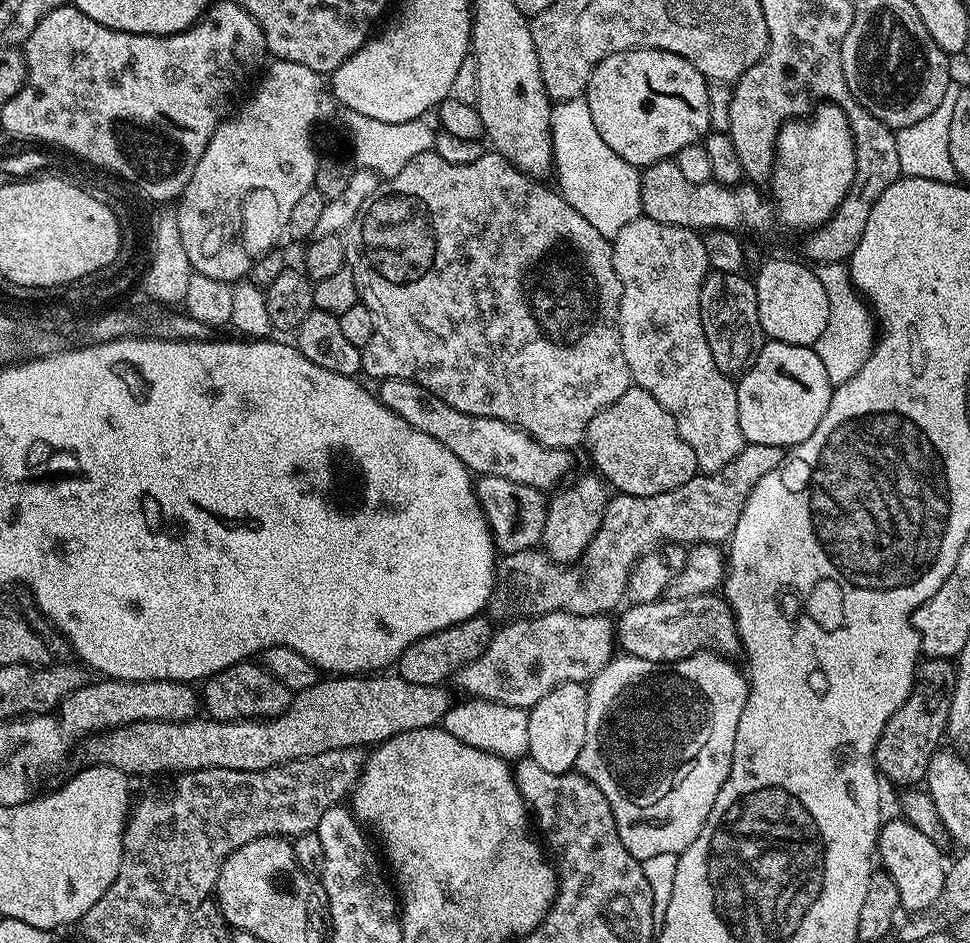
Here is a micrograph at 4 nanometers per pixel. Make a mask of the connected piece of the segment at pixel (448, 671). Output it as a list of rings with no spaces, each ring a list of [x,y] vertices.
[[[481,614],[466,622],[458,622],[446,630],[426,634],[426,638],[418,638],[418,642],[406,646],[398,661],[400,677],[418,686],[440,686],[451,681],[457,672],[462,671],[470,662],[474,662],[474,658],[481,656],[492,640],[494,627],[492,628],[486,617],[487,615]]]

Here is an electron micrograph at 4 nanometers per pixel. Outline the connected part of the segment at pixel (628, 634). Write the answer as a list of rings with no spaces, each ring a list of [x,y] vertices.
[[[720,594],[661,598],[649,604],[633,603],[615,621],[619,647],[627,655],[655,664],[673,664],[700,652],[715,652],[725,658],[741,655],[740,635],[732,607]]]

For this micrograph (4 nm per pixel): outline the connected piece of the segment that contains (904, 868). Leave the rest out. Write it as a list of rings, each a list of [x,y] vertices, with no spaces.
[[[903,818],[885,819],[880,825],[880,836],[876,840],[878,864],[888,873],[894,886],[900,891],[900,907],[905,913],[920,914],[944,894],[945,853],[934,842],[930,842],[918,827]]]

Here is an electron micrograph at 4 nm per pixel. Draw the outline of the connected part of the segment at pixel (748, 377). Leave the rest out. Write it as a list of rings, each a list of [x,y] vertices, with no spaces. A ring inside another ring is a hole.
[[[768,340],[762,346],[758,358],[748,367],[748,371],[739,377],[736,384],[738,426],[742,426],[745,441],[748,444],[785,450],[806,442],[806,438],[810,438],[810,434],[818,430],[818,422],[822,422],[822,414],[826,414],[826,406],[830,406],[833,387],[826,366],[822,366],[822,358],[815,347]]]

